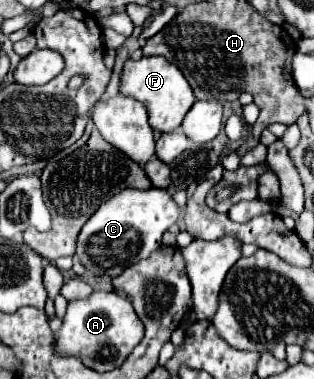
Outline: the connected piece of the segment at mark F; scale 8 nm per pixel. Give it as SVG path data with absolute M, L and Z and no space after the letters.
M164 56L126 60L122 78L120 78L120 94L142 102L148 110L150 126L158 132L176 130L182 124L182 118L186 116L186 112L196 102L192 88L188 84L188 80L184 78L184 74L174 64L170 64Z

